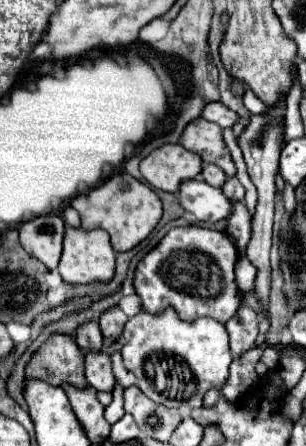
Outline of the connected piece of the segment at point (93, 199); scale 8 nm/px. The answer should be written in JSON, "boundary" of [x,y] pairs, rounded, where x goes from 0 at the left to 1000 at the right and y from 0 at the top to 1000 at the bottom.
{"boundary":[[[376,390],[337,417],[297,422],[284,435],[258,435],[232,448],[232,462],[265,484],[265,507],[278,516],[304,516],[304,511],[350,516],[363,529],[363,547],[382,565],[428,561],[461,538],[474,538],[533,480],[526,448],[507,426],[493,426],[487,417],[461,413],[441,399],[422,404],[408,399],[415,399],[408,390]]]}

